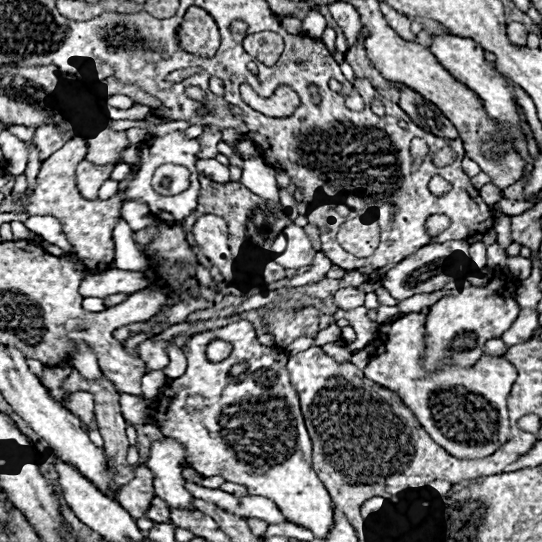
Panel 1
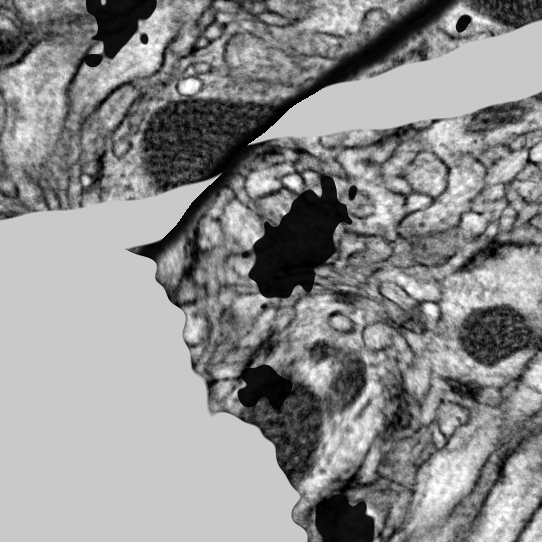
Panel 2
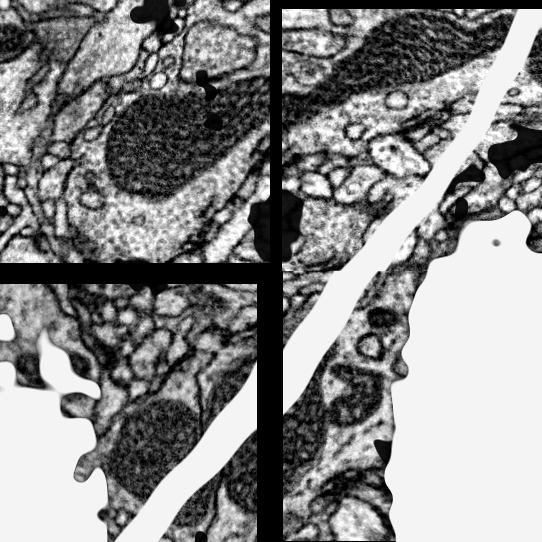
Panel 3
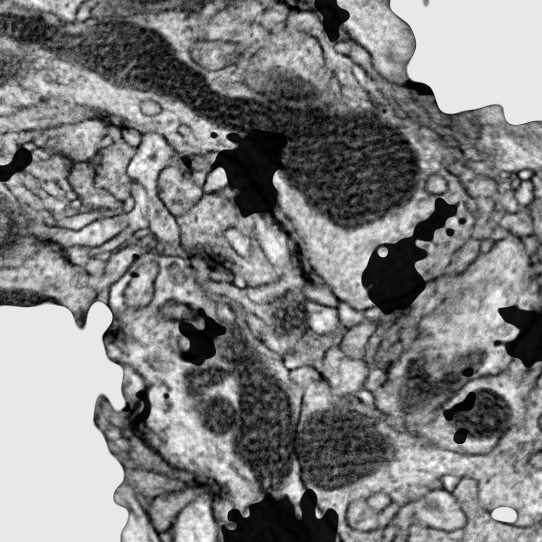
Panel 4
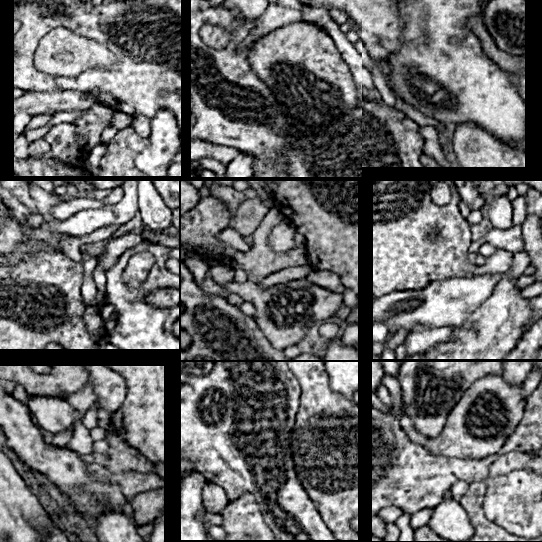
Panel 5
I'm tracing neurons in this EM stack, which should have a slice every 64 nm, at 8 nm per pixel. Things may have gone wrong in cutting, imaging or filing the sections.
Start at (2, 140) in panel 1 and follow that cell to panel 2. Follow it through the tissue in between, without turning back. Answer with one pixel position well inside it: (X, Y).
(502, 172)

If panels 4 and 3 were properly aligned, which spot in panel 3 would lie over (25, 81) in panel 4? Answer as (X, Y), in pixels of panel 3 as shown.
(541, 90)

